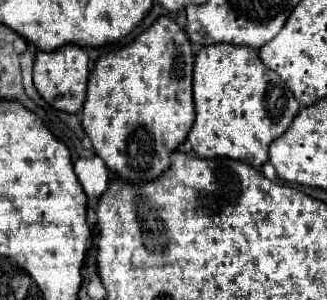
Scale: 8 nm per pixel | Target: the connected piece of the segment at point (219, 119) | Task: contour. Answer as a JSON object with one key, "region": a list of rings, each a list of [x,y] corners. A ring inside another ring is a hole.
{"region":[[[210,44],[196,54],[194,110],[196,120],[188,132],[188,142],[198,156],[226,156],[260,168],[268,160],[270,142],[286,132],[300,106],[282,78],[260,62],[254,48]]]}

